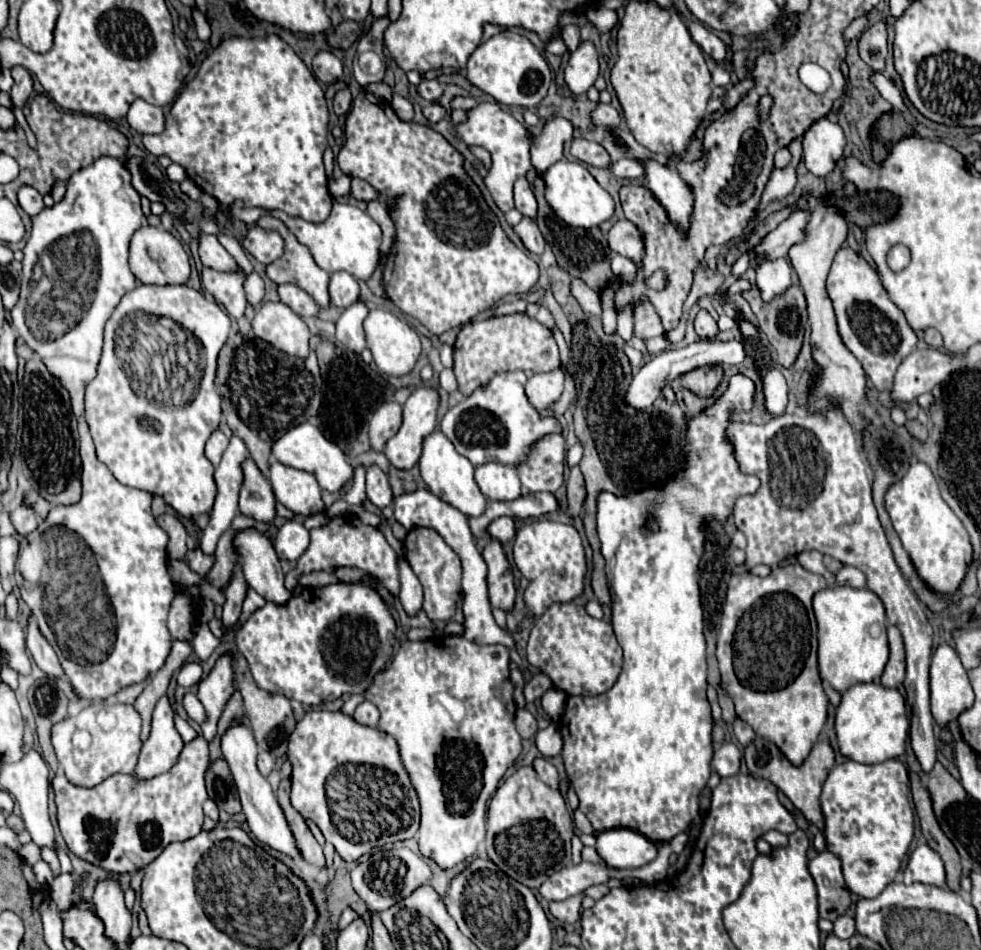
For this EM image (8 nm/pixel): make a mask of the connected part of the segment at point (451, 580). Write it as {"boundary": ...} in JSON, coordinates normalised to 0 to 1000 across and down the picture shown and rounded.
{"boundary":[[[424,555],[416,559],[416,565],[412,567],[412,582],[414,588],[428,609],[432,618],[432,643],[438,654],[457,654],[467,639],[469,633],[469,609],[471,609],[471,595],[467,584],[453,572],[453,567],[434,555]]]}

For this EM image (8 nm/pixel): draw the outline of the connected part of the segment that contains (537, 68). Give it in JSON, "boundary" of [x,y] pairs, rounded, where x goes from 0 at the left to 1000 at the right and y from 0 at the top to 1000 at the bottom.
{"boundary":[[[512,33],[487,47],[477,62],[475,81],[483,92],[502,100],[508,108],[536,115],[546,113],[557,102],[559,89],[563,85],[561,71],[550,54],[536,39],[522,33]]]}

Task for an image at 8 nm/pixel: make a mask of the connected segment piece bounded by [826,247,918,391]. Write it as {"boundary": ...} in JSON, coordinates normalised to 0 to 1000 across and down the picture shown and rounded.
{"boundary":[[[862,260],[856,262],[850,271],[842,304],[850,321],[858,361],[879,382],[889,407],[893,407],[895,412],[909,409],[911,393],[915,384],[934,367],[936,353],[932,351],[932,346],[928,346],[919,325],[915,325],[907,317],[897,289],[885,279],[879,268]]]}

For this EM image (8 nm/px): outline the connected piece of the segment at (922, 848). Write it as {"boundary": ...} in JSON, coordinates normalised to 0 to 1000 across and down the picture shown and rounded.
{"boundary":[[[936,889],[926,906],[926,913],[922,915],[922,929],[946,929],[954,934],[964,934],[962,923],[962,911],[954,896],[950,896],[946,889]]]}

